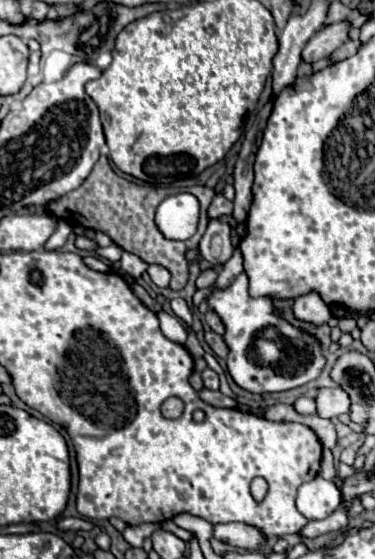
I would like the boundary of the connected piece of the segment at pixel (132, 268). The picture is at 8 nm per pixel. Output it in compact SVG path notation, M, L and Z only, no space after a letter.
M124 252L124 254L122 254L120 264L122 264L122 270L128 272L130 276L134 276L134 278L138 278L138 276L140 276L142 272L146 272L146 268L148 268L148 264L146 264L144 260L140 260L136 254L130 254L130 252Z

